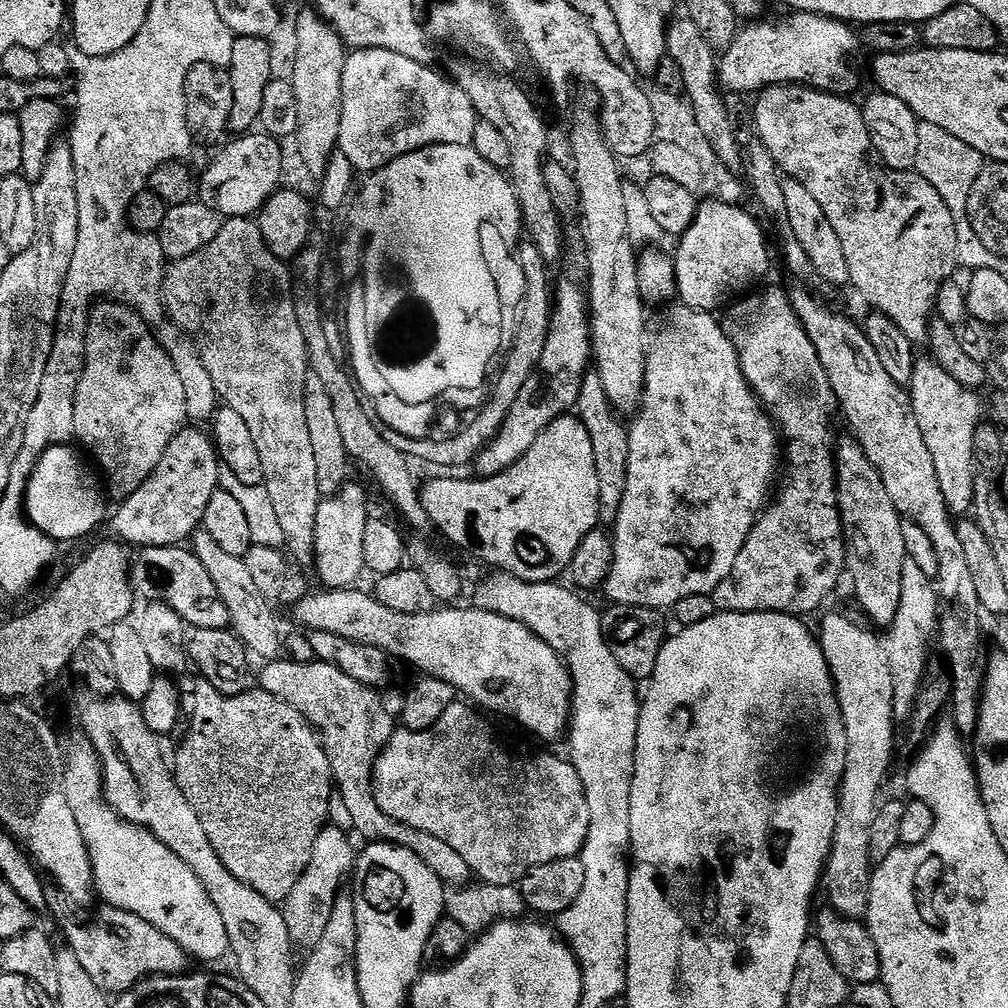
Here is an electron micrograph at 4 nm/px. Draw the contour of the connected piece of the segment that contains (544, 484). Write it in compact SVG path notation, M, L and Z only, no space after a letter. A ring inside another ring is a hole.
M569 414L558 417L538 436L538 442L534 442L534 446L530 446L530 450L526 450L526 454L522 458L518 458L518 462L514 462L514 466L510 466L502 474L471 479L432 480L428 485L423 485L420 498L426 514L429 515L431 523L436 528L437 526L440 527L441 534L450 543L465 548L470 555L477 556L484 564L489 564L492 567L489 569L509 572L511 576L519 580L525 580L527 584L546 584L559 581L561 579L560 575L563 572L565 575L571 569L574 550L578 550L582 538L586 538L586 534L593 532L597 525L601 523L599 516L600 491L598 490L598 470L594 470L594 449L592 449L590 443L590 433L586 430L586 426L582 426L579 415Z

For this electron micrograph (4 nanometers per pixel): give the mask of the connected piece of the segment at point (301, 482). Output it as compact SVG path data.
M252 218L224 220L218 238L198 254L175 261L164 273L164 307L166 315L200 352L202 366L214 381L217 397L250 426L250 434L262 457L264 482L270 502L278 514L282 534L291 559L311 561L314 556L316 515L322 499L318 490L318 473L310 429L306 423L306 378L310 375L306 341L302 338L294 314L289 265L279 260L266 246L259 223Z

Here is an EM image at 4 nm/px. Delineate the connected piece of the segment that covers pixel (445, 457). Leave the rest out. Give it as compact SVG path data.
M531 242L519 245L518 259L524 275L524 302L519 309L518 323L514 328L516 337L513 340L511 337L510 347L503 357L503 360L505 359L504 369L500 373L498 373L499 371L495 373L495 376L497 375L496 385L492 388L492 397L488 401L486 401L487 399L483 401L483 404L485 403L484 409L482 409L482 404L479 411L475 413L477 416L457 436L448 436L445 440L406 438L402 434L398 434L398 430L381 427L380 432L386 438L386 442L413 461L425 460L426 463L437 464L440 468L460 468L463 464L471 465L475 461L476 455L502 430L502 426L506 422L506 414L510 414L510 406L514 406L518 394L522 394L522 386L526 386L532 373L539 368L542 350L546 346L546 338L550 334L550 326L552 325L554 288L551 283L548 285L550 266L542 258L538 246Z

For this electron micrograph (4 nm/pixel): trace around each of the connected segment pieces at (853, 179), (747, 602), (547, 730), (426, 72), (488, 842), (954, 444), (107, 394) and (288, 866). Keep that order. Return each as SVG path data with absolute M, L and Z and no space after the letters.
M777 86L764 89L763 92L759 93L757 100L760 101L756 104L755 135L764 143L766 150L770 150L770 154L774 154L781 173L785 177L797 180L802 186L806 186L806 190L810 190L810 195L816 199L818 206L822 206L826 218L830 218L830 226L834 226L834 234L838 234L838 242L842 242L842 251L846 254L846 266L850 266L848 279L851 287L856 287L857 294L869 304L869 309L890 318L891 322L898 326L898 330L902 330L903 334L906 334L906 338L913 346L927 345L928 326L936 310L938 290L946 281L953 279L955 272L952 271L957 271L958 268L956 259L958 238L955 236L954 218L950 214L950 206L946 206L946 202L942 202L942 194L938 194L938 190L934 190L934 186L930 186L930 182L926 182L926 178L922 178L919 172L915 170L894 172L891 168L885 168L880 163L874 155L872 139L866 130L864 113L857 105L855 108L851 104L853 102L851 99L833 96L830 92L817 92L814 88L803 86Z
M763 288L737 299L723 313L722 323L738 354L746 382L760 399L760 407L772 417L772 423L782 437L786 467L782 472L780 493L778 488L774 499L757 516L738 558L734 558L734 570L726 574L711 597L722 612L779 612L804 618L811 608L823 606L824 599L835 590L840 576L842 580L846 572L844 527L836 497L836 449L832 436L832 419L838 416L838 405L830 378L826 378L826 370L822 370L822 362L818 362L818 350L814 350L814 342L810 342L810 334L806 334L798 314L794 314L791 295L780 288Z
M320 590L317 596L308 596L305 600L298 601L297 622L304 630L338 634L359 644L381 648L389 657L401 656L406 663L421 668L421 673L450 682L450 686L454 686L457 693L473 705L501 712L502 715L517 720L526 731L533 732L544 740L556 740L559 736L561 739L567 733L572 714L572 675L556 651L542 642L542 638L535 636L525 624L493 612L483 612L475 606L444 606L426 614L398 614L387 606L382 606L375 595L368 593L367 596L364 592L356 591Z
M358 48L349 51L342 74L342 130L339 152L350 160L355 171L377 172L400 156L435 144L467 144L474 138L478 119L470 98L447 75L439 76L435 67L419 64L402 54L381 48Z
M458 702L454 706L450 706L450 710L446 710L446 714L442 714L442 718L438 718L438 722L430 730L412 732L403 726L397 727L376 763L376 773L372 775L372 792L376 795L378 806L390 818L394 818L414 830L422 830L434 838L442 838L442 842L446 842L446 846L450 846L456 853L462 854L466 866L472 868L473 877L479 878L486 884L519 885L525 874L534 866L542 866L546 862L558 862L571 856L579 857L592 825L590 806L586 802L582 778L578 778L576 768L567 759L559 760L556 756L511 756L494 737L480 736L480 732L487 730L488 724L479 714L481 715L471 703Z
M930 358L916 360L908 393L922 440L928 447L936 469L942 496L948 503L948 510L953 517L963 517L969 508L962 501L973 502L973 486L976 481L974 432L984 420L982 402L978 398L980 396L975 391L964 389Z
M97 303L88 317L84 373L74 398L74 430L75 439L80 440L79 447L100 463L99 471L106 481L107 495L111 499L113 496L116 502L130 498L130 494L150 478L158 462L162 462L166 446L170 446L187 420L186 390L182 387L182 378L178 378L178 370L174 370L174 362L156 339L155 332L125 304Z
M200 678L197 681L196 705L192 708L192 725L189 726L188 733L185 734L184 741L176 752L176 764L174 760L176 785L182 790L186 802L194 806L194 814L198 814L198 822L202 822L202 830L206 830L206 838L210 838L210 846L214 846L218 858L222 858L226 870L230 870L234 878L238 878L246 886L262 894L262 898L266 898L271 904L283 905L290 890L294 890L298 878L302 878L306 866L310 866L310 854L314 854L314 842L318 842L318 834L329 823L328 811L332 808L332 800L334 804L332 767L328 756L324 753L321 737L305 720L302 713L294 710L294 706L290 706L286 701L279 700L274 694L249 690L241 692L239 696L225 696L224 693L218 692L209 680Z

